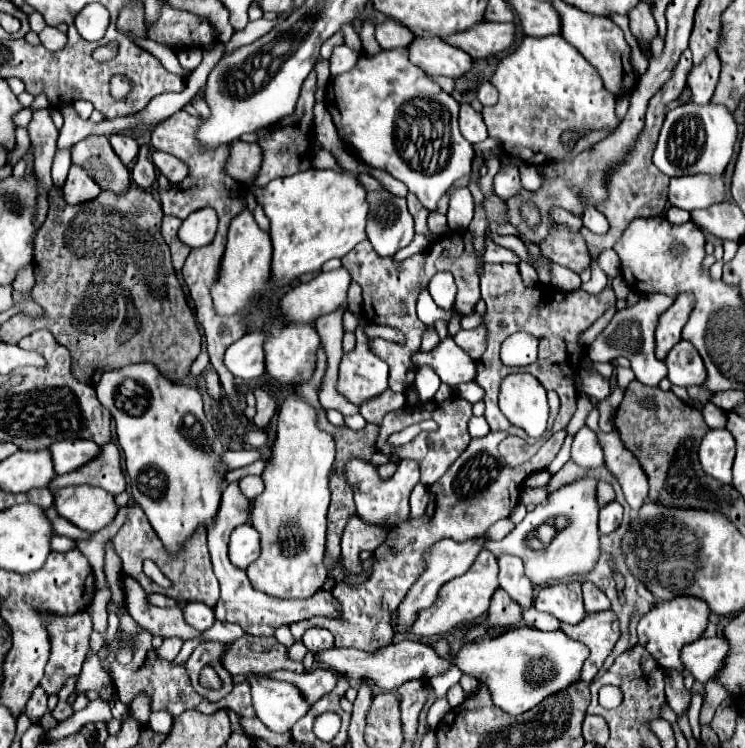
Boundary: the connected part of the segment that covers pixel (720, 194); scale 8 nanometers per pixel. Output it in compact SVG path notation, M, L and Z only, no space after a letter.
M693 174L671 178L669 202L683 210L703 210L713 204L725 202L725 174Z

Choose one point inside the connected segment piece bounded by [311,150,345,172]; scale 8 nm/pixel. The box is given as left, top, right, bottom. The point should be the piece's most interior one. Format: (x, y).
(324, 159)

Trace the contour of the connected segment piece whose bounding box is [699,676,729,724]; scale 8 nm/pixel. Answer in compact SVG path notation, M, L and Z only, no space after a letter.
M715 676L705 684L705 702L703 702L703 708L701 708L701 716L699 716L699 722L701 724L709 724L711 718L713 718L713 712L715 708L727 698L727 690L723 690L719 686L719 682L715 680Z

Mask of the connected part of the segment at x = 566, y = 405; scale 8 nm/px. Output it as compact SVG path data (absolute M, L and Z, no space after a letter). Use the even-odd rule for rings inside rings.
M485 264L483 274L481 274L481 296L487 304L487 314L483 324L487 326L489 332L489 344L481 360L477 360L477 376L475 382L485 390L485 418L495 430L495 400L499 392L499 384L507 374L513 372L529 372L533 374L545 390L555 390L561 400L559 416L553 424L553 432L563 430L571 416L575 414L575 404L577 404L577 388L573 386L575 372L579 370L581 358L583 358L583 346L577 344L577 338L581 332L585 332L597 318L605 314L609 306L615 304L615 292L611 286L607 286L601 294L593 296L583 290L567 292L565 296L555 292L553 288L543 290L541 286L535 288L525 288L519 268L515 264ZM515 332L527 332L535 338L539 338L539 358L529 364L529 366L505 366L499 360L499 348L503 340Z

